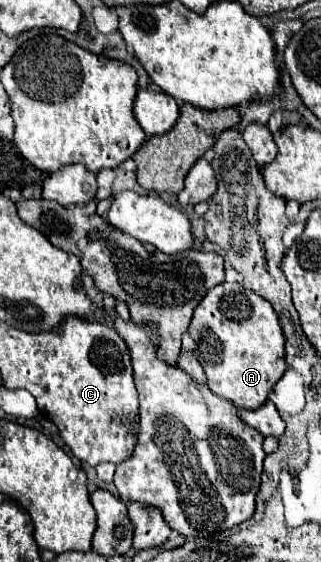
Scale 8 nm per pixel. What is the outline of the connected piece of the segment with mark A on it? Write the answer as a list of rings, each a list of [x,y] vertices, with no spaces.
[[[229,283],[213,287],[195,307],[189,333],[199,345],[195,353],[207,375],[209,389],[237,407],[261,407],[287,369],[279,317],[269,301],[249,289],[235,289]]]

